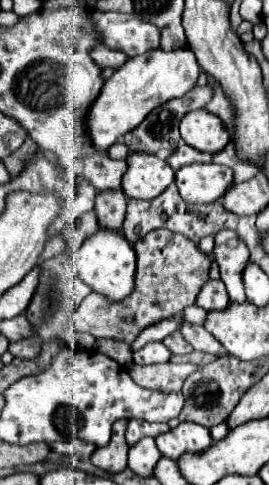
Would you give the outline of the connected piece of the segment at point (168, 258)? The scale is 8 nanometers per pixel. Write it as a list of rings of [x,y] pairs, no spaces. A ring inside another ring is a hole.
[[[155,229],[149,231],[141,241],[137,241],[133,245],[135,253],[137,253],[137,277],[135,277],[135,291],[121,303],[109,303],[105,297],[101,297],[99,293],[91,293],[81,307],[71,315],[71,319],[67,321],[67,329],[75,331],[75,333],[91,333],[95,339],[103,339],[103,337],[111,337],[111,339],[119,339],[125,343],[133,343],[137,339],[137,333],[141,333],[141,329],[161,321],[161,319],[169,319],[175,317],[179,313],[183,313],[185,307],[193,305],[197,299],[197,293],[201,291],[201,287],[205,285],[205,281],[209,279],[209,267],[213,263],[213,259],[203,253],[197,243],[189,241],[183,235],[171,233],[167,229]]]

